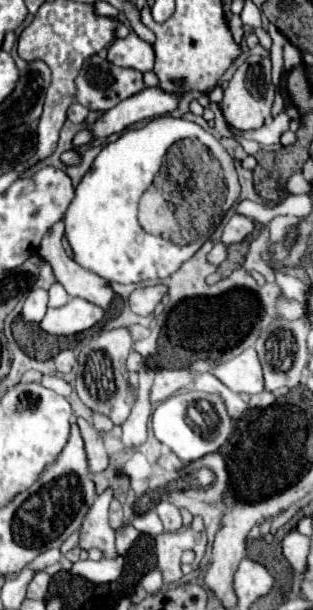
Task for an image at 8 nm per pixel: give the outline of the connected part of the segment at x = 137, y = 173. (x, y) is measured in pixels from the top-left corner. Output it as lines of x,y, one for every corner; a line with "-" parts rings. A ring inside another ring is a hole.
160,116
150,120
144,128
126,130
116,142
110,142
102,148
102,152
92,162
92,168
76,186
76,196
68,206
66,238
72,246
72,258
82,268
96,272
110,282
134,284
142,280
162,280
174,274
196,254
196,250
202,246
200,242
176,248
176,244
160,236
146,234
136,220
138,200
160,170
162,156
176,140
184,138
198,138
220,160
220,166
224,168
224,184
228,184
228,192
224,192
224,212
238,200
241,188
234,160
224,150
224,146
198,124
182,118

